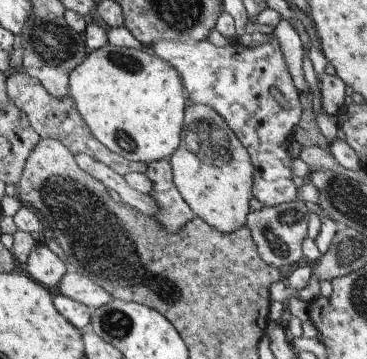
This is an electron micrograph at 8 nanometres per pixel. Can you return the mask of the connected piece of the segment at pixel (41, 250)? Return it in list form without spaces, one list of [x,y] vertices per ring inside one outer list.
[[[35,246],[30,252],[28,261],[23,270],[30,274],[33,280],[55,292],[58,282],[69,270],[67,263],[63,262],[48,246]]]

